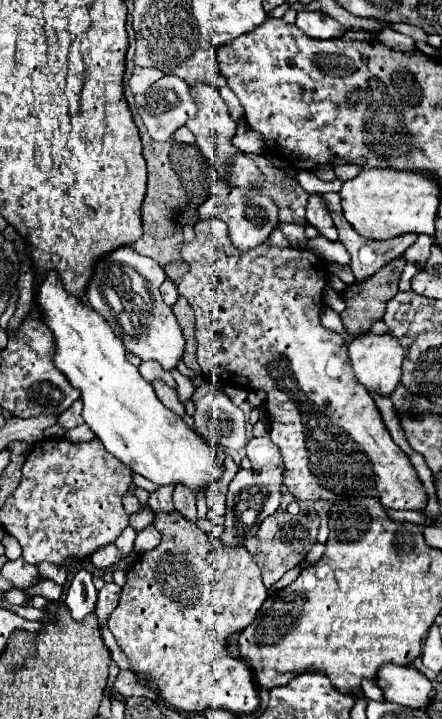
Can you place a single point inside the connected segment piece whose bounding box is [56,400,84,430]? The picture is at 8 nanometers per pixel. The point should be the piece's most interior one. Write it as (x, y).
(72, 417)

